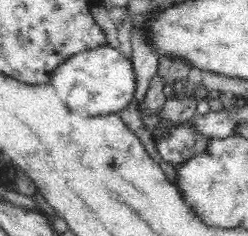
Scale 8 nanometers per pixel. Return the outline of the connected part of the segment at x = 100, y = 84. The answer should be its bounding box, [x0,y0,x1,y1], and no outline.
[49,45,136,117]

